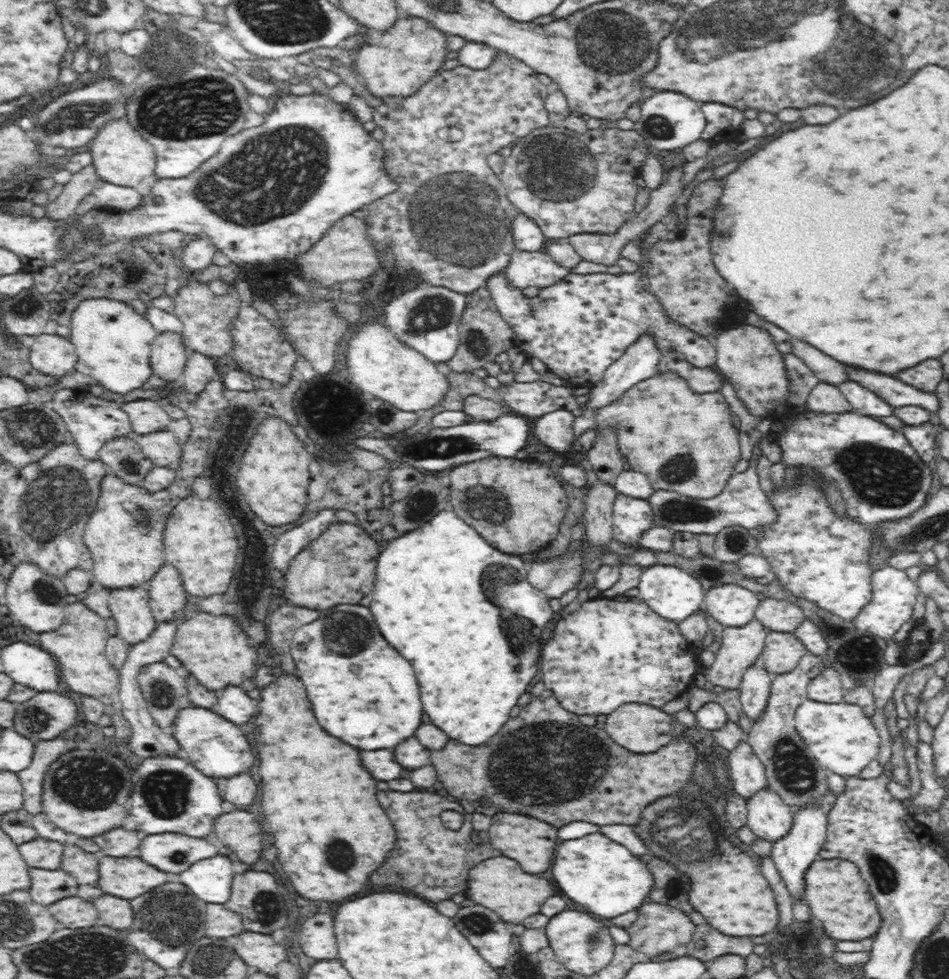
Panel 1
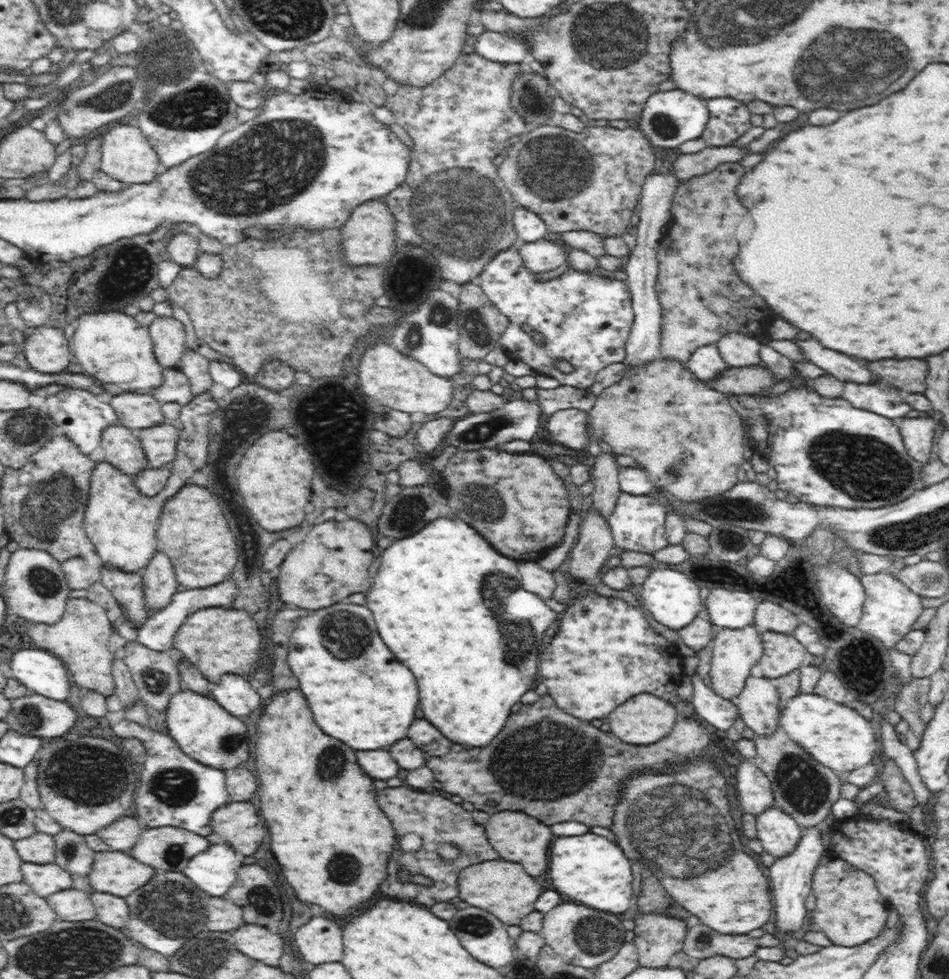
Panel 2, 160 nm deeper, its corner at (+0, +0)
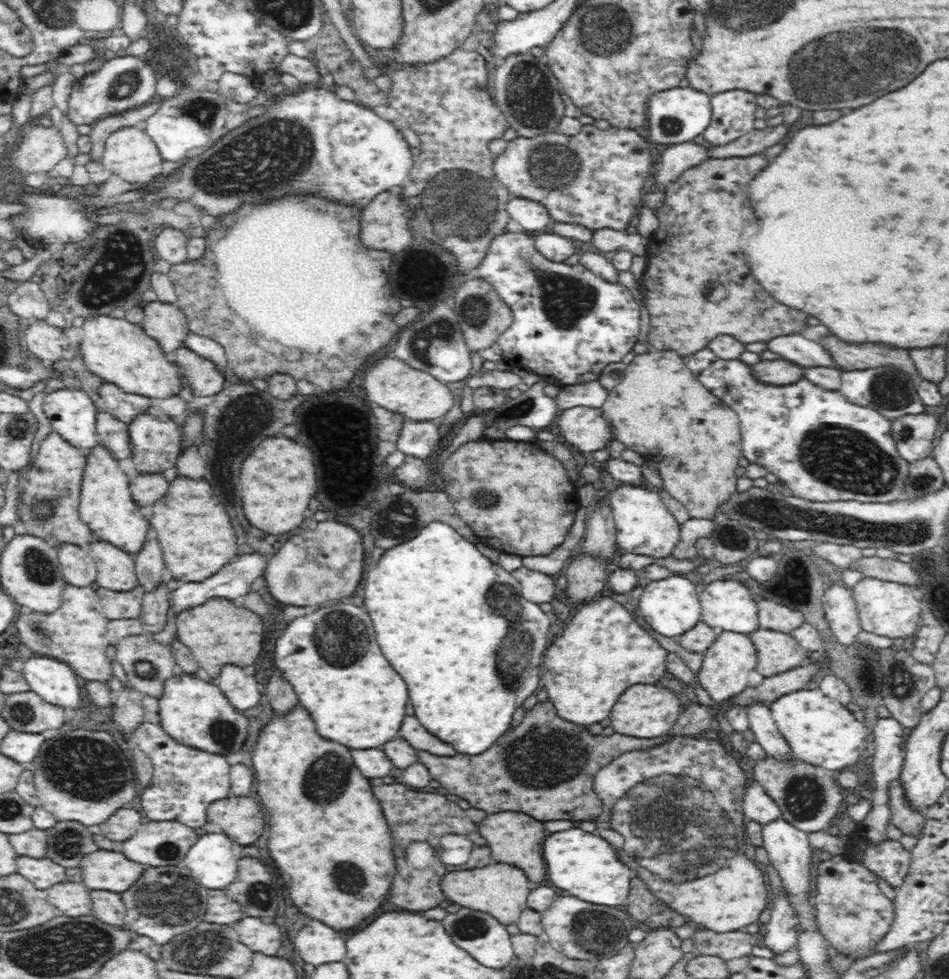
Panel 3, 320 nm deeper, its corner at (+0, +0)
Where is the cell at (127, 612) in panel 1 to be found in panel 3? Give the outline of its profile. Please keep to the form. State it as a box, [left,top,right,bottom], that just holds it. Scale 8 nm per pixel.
[87,538,139,592]

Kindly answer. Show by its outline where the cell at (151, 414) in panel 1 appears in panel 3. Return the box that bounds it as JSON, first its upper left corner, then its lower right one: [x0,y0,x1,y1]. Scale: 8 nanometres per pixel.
[97,380,152,424]

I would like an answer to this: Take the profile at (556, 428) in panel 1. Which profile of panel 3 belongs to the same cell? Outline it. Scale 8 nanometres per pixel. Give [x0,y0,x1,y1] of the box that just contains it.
[558,406,614,453]

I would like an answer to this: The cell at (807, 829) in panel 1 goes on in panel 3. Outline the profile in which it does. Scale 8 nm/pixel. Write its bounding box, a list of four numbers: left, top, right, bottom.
[764,892,798,954]

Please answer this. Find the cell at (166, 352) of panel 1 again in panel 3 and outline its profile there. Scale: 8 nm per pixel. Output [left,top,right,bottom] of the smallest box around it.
[141,300,188,356]

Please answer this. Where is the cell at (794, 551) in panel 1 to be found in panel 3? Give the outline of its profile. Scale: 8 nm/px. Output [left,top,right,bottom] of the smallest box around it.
[822,584,861,648]

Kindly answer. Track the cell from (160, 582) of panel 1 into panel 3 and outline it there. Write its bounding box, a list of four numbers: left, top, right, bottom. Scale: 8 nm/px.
[135,539,165,592]

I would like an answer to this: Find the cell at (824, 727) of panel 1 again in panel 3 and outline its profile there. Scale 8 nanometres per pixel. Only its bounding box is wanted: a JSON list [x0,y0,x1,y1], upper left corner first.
[769,688,867,772]

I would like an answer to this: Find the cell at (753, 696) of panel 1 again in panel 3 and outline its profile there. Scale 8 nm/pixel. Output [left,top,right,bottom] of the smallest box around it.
[747,703,792,761]

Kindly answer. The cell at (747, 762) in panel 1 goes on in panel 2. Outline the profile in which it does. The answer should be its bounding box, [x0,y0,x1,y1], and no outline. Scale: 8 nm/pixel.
[735,761,774,817]

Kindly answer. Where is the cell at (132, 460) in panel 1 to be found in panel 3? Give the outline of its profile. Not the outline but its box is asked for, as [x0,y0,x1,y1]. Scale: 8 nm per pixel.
[95,410,130,460]

